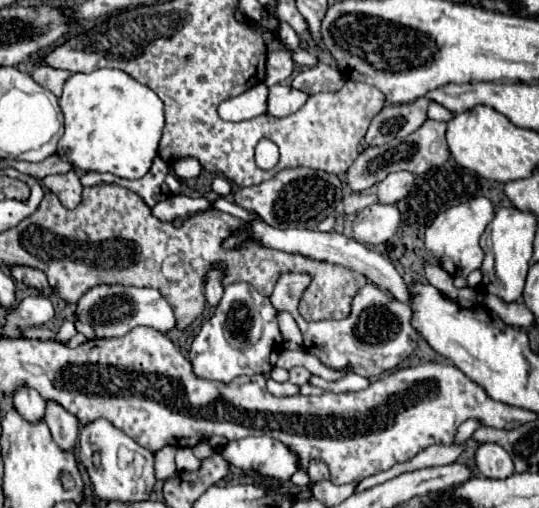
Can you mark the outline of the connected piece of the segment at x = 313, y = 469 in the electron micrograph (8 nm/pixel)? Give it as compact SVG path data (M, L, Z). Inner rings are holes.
M311 460L309 462L309 468L307 468L309 476L313 482L319 482L319 480L329 480L329 468L325 462L321 460Z

